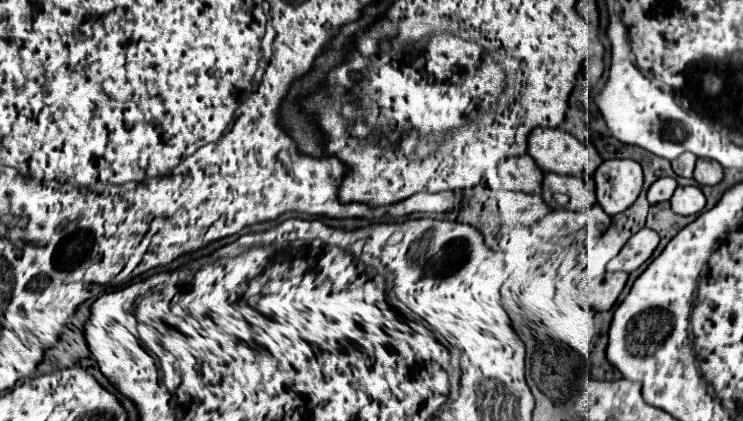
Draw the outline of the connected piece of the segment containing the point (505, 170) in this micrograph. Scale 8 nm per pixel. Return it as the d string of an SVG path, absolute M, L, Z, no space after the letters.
M529 154L509 156L501 160L497 164L497 172L505 190L521 190L521 192L539 194L543 172L539 170L539 166Z

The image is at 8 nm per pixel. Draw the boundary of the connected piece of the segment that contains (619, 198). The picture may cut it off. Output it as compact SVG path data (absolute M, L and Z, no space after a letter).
M605 160L593 179L597 202L609 216L627 210L643 186L643 172L635 160Z

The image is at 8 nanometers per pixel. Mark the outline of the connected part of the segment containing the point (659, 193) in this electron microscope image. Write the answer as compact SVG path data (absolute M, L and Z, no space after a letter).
M659 178L657 182L651 184L649 192L647 192L647 200L649 204L659 204L659 202L665 202L673 196L677 188L677 182L673 178Z

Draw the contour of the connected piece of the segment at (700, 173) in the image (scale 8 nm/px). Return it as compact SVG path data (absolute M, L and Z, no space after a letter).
M699 158L697 166L695 166L695 174L693 178L701 184L701 186L717 186L719 182L723 182L723 168L717 160L705 160Z

